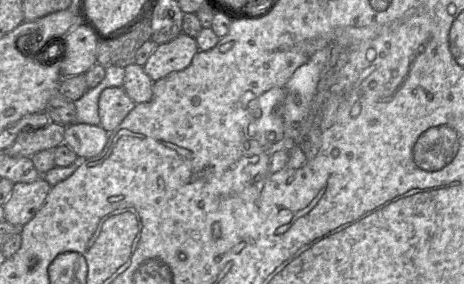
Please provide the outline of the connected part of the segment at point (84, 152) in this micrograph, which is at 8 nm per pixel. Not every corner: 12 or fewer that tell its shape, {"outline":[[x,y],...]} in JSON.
{"outline":[[100,125],[66,126],[64,143],[79,159],[100,155],[108,132]]}

